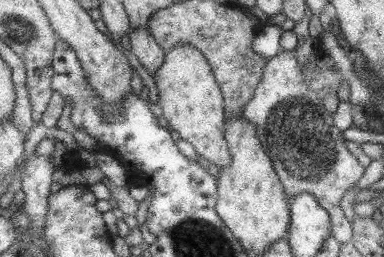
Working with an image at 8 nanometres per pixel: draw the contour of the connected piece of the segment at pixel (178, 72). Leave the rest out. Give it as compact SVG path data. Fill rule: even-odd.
M179 44L166 51L167 57L156 73L155 84L159 90L158 105L177 138L192 145L202 156L220 169L233 163L226 140L225 97L213 72L213 65L191 44Z

